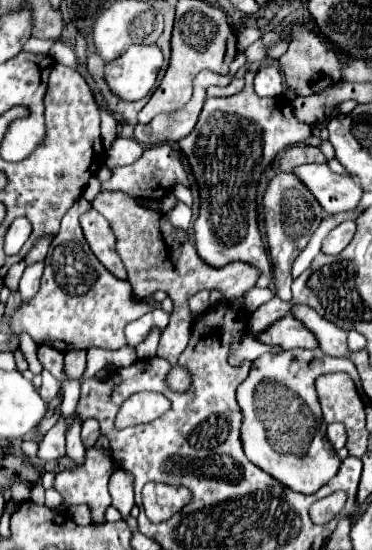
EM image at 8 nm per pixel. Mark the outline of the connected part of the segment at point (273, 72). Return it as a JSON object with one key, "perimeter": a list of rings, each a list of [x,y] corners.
{"perimeter":[[[275,63],[257,69],[255,93],[259,97],[279,97],[283,93],[283,75]]]}

